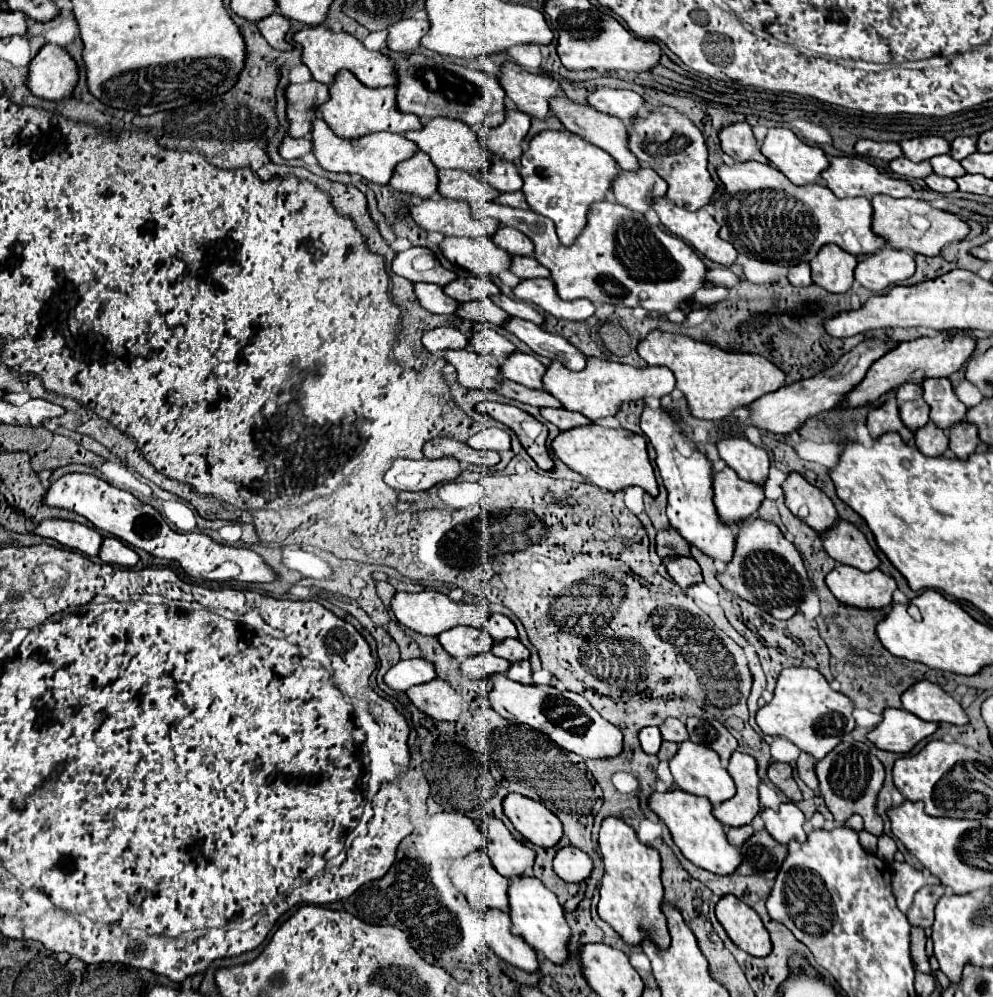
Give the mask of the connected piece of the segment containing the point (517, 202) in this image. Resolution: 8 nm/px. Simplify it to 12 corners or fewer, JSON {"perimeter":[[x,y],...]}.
{"perimeter":[[505,193],[497,203],[529,211],[523,193]]}

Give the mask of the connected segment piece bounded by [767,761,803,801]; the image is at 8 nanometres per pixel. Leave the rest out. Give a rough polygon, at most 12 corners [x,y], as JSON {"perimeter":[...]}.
{"perimeter":[[789,763],[769,765],[771,783],[791,801],[801,801]]}

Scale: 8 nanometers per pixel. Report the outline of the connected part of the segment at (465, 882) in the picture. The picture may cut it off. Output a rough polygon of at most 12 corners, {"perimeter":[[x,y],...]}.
{"perimeter":[[487,853],[449,867],[473,911],[507,911],[507,883]]}

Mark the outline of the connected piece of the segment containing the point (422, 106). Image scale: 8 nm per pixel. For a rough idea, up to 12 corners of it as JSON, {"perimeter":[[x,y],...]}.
{"perimeter":[[441,55],[397,67],[397,105],[423,121],[497,127],[505,91]]}

